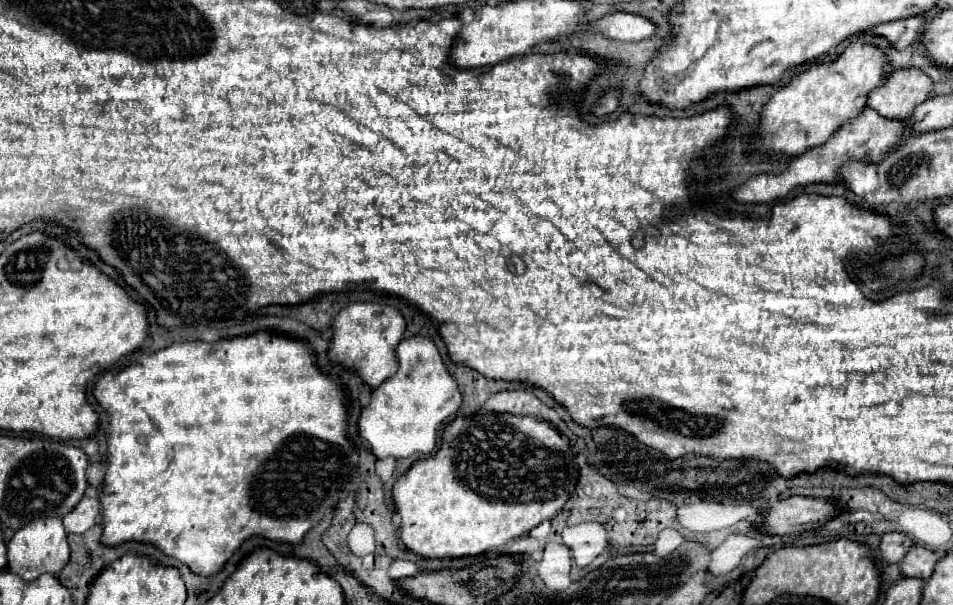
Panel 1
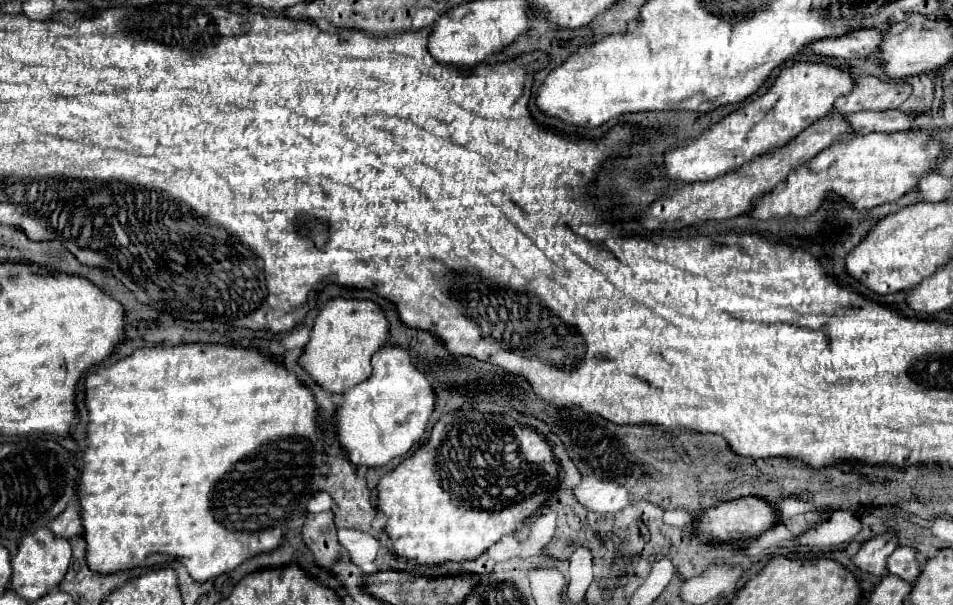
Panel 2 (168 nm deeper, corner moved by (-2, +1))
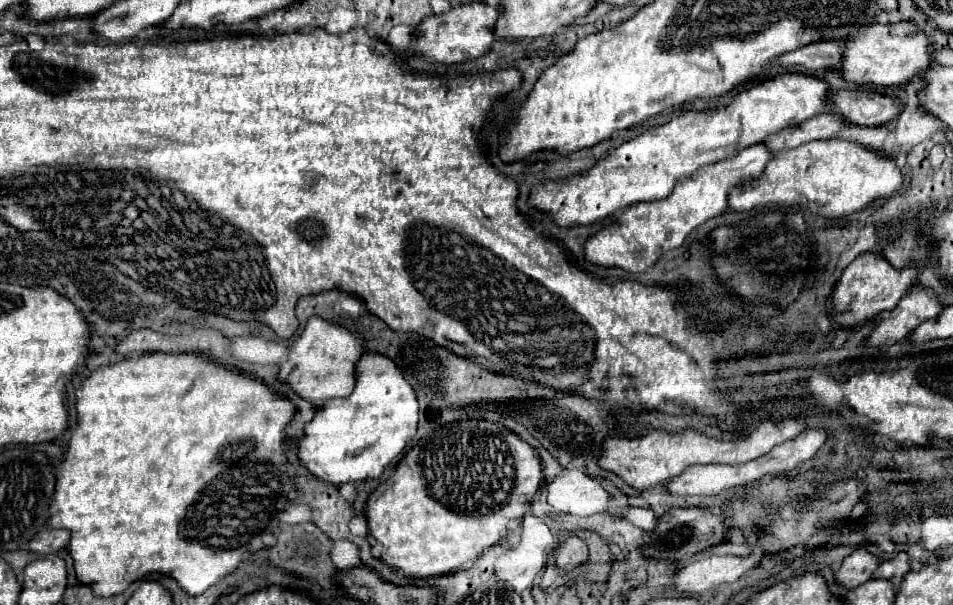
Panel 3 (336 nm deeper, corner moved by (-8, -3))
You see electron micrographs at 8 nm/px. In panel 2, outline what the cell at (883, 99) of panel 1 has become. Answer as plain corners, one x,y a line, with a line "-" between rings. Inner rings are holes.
858,76
852,94
836,100
840,114
854,114
862,110
892,110
900,108
910,96
912,86
908,82
882,82
876,76

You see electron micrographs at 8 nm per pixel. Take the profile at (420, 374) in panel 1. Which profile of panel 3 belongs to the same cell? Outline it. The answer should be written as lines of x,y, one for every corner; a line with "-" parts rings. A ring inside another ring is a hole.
376,352
356,362
356,388
350,398
332,398
318,408
298,438
298,460
318,482
342,486
380,478
384,468
414,438
418,426
418,400
412,386
390,358

